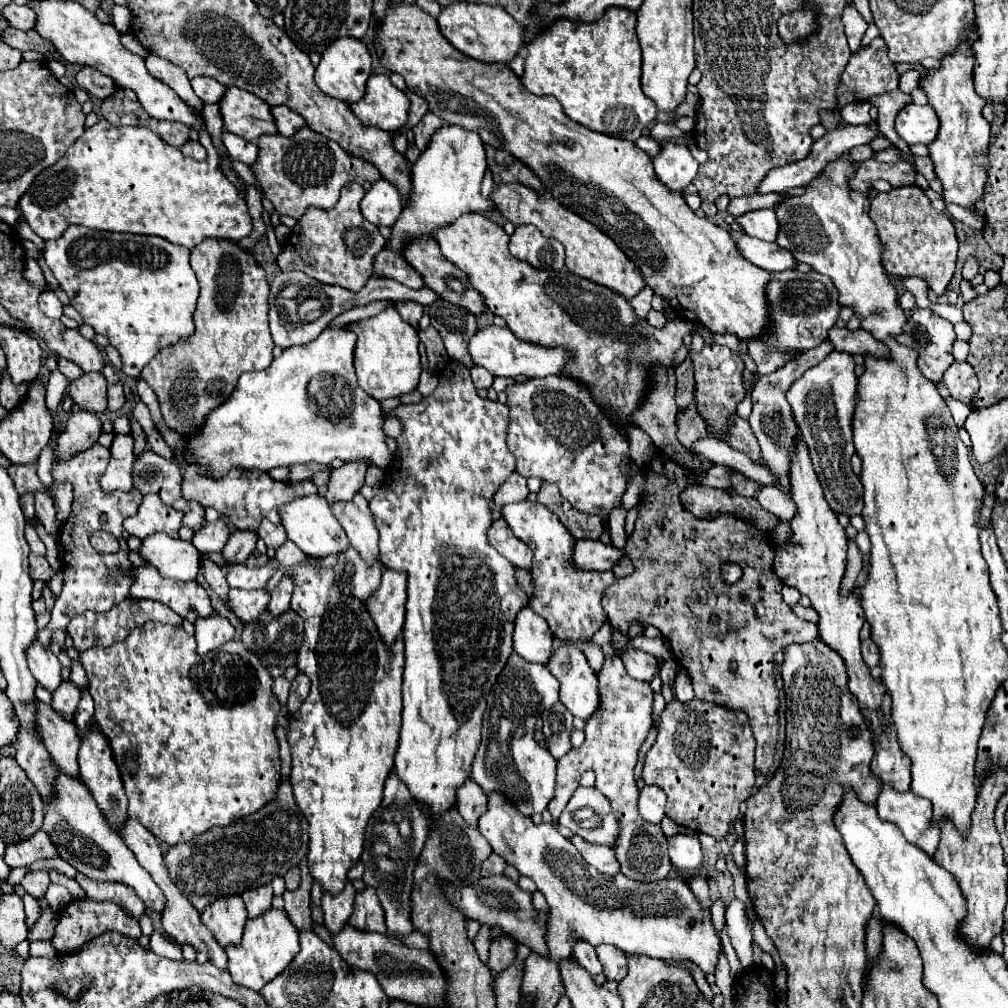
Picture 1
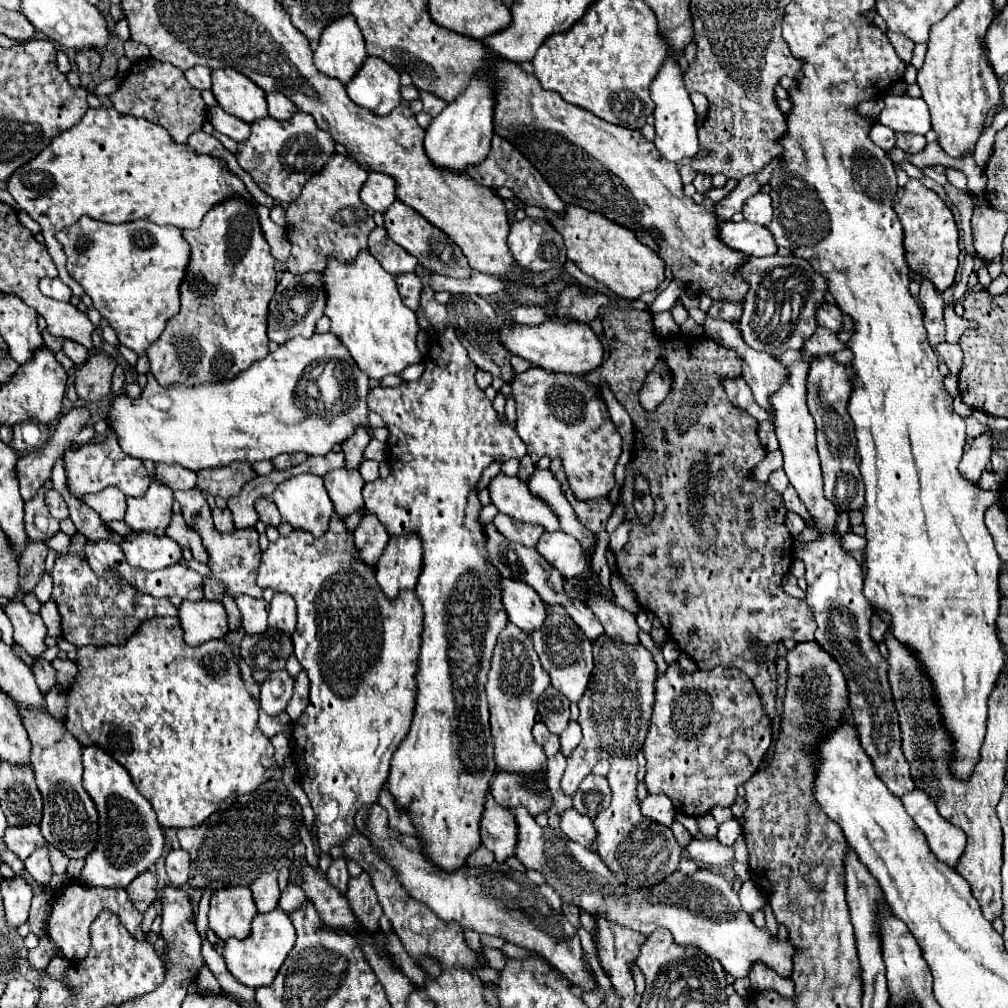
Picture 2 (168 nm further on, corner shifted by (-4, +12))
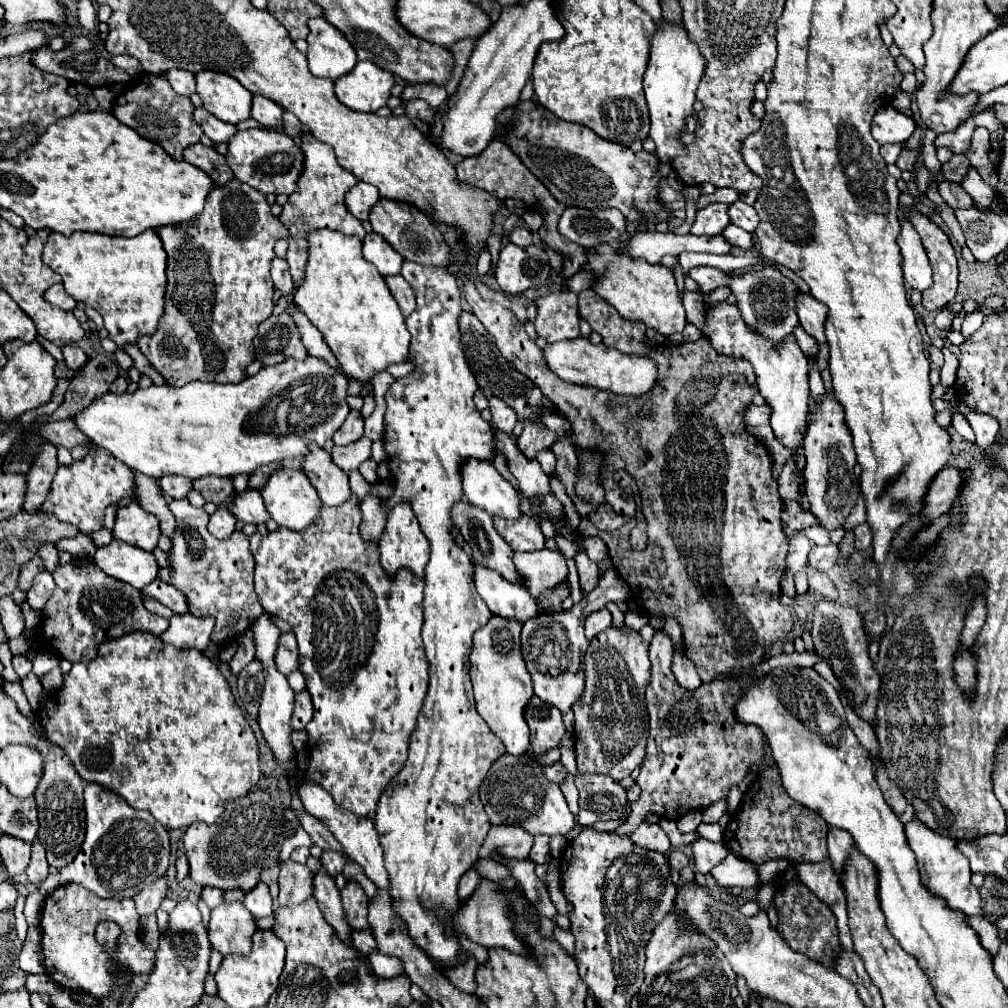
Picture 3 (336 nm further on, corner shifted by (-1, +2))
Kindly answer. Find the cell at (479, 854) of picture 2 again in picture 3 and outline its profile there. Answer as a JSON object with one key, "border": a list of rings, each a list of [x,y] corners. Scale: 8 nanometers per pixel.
{"border":[[[471,867],[469,871],[465,871],[465,875],[461,877],[461,881],[459,881],[459,899],[461,901],[465,901],[469,895],[471,895],[471,891],[477,887],[477,883],[479,883],[479,873]]]}

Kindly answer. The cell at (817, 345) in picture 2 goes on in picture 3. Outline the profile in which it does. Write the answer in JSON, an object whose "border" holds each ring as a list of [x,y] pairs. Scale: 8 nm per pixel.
{"border":[[[797,325],[797,327],[795,327],[793,335],[795,335],[795,339],[797,339],[799,347],[805,351],[805,355],[817,355],[817,351],[819,351],[817,341],[815,341],[809,333],[805,333],[805,329],[803,329],[801,325]]]}

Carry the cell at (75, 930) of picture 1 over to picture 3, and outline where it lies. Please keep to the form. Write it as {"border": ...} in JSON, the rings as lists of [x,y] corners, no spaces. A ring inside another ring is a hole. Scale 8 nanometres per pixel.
{"border":[[[61,885],[45,899],[41,917],[43,929],[43,963],[51,979],[71,991],[85,991],[95,997],[107,997],[115,979],[129,971],[131,977],[151,973],[155,965],[155,951],[147,949],[139,939],[139,913],[133,899],[101,899],[83,885]],[[99,921],[113,921],[121,927],[119,947],[105,951],[95,939]]]}

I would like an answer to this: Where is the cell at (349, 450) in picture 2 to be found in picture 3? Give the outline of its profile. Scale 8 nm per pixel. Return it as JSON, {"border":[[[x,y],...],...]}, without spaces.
{"border":[[[351,409],[345,423],[335,431],[333,441],[335,441],[335,445],[349,445],[361,437],[363,437],[363,417],[359,411]]]}

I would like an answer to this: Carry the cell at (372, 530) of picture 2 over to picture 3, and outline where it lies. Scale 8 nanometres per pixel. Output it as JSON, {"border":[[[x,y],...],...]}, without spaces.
{"border":[[[365,495],[361,501],[361,513],[363,513],[363,523],[361,523],[361,535],[365,541],[379,541],[383,527],[385,527],[385,513],[383,513],[383,499],[377,495]]]}

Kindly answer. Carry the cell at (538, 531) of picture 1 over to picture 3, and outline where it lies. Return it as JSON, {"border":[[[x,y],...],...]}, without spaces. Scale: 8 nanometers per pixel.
{"border":[[[469,459],[461,465],[463,495],[469,503],[485,509],[491,517],[517,519],[521,517],[517,491],[493,467],[491,461]]]}

